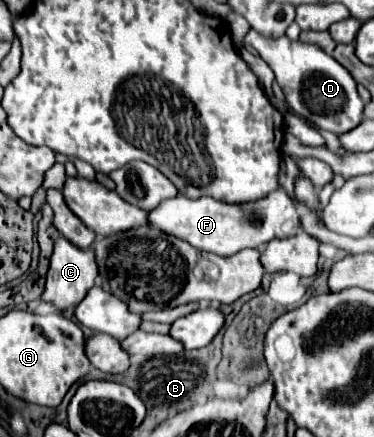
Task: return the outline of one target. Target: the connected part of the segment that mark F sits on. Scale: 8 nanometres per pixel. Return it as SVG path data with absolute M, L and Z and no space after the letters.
M284 189L272 191L266 199L242 205L228 205L212 197L188 199L184 195L176 195L152 209L148 221L168 235L174 235L196 249L216 255L234 255L246 247L258 249L276 237L284 239L300 231L300 215L296 203L292 201L292 197L288 197L288 193L284 193Z

